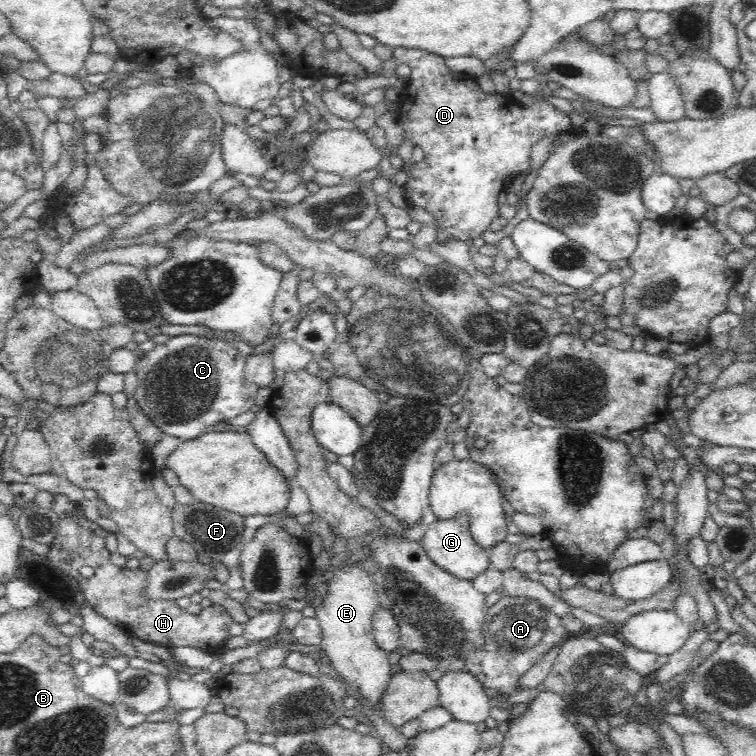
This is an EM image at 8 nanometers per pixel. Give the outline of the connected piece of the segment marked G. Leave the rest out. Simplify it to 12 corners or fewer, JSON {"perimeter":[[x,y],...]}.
{"perimeter":[[468,515],[438,520],[420,543],[432,562],[469,581],[490,567]]}

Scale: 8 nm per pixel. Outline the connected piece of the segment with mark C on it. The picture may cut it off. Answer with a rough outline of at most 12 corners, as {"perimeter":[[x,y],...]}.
{"perimeter":[[184,334],[137,359],[133,392],[191,441],[259,386],[228,341]]}

